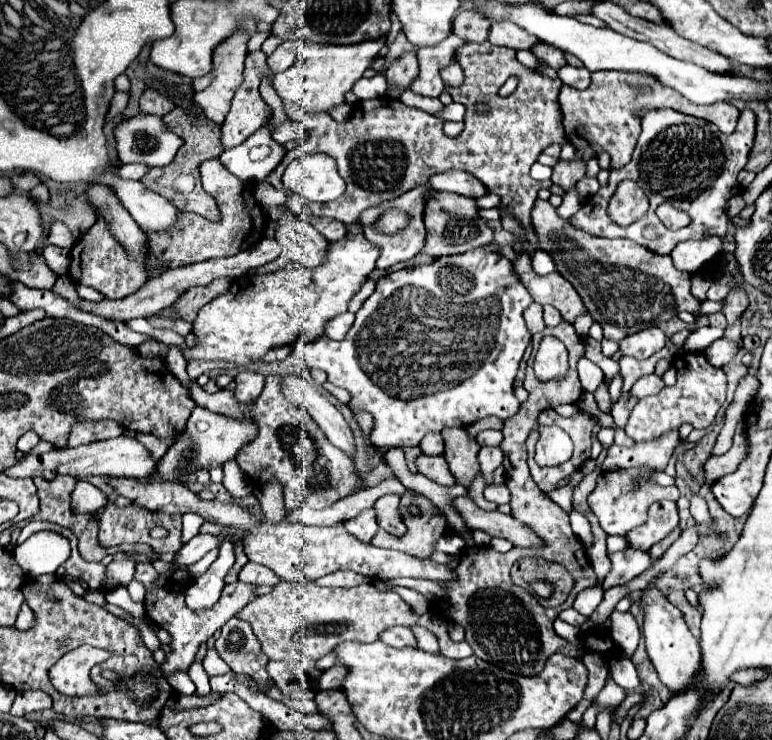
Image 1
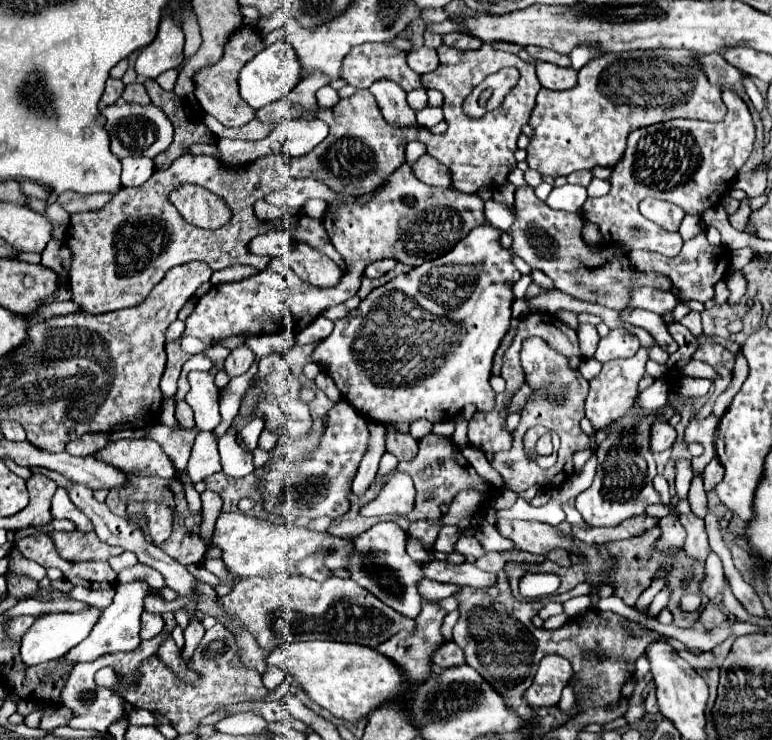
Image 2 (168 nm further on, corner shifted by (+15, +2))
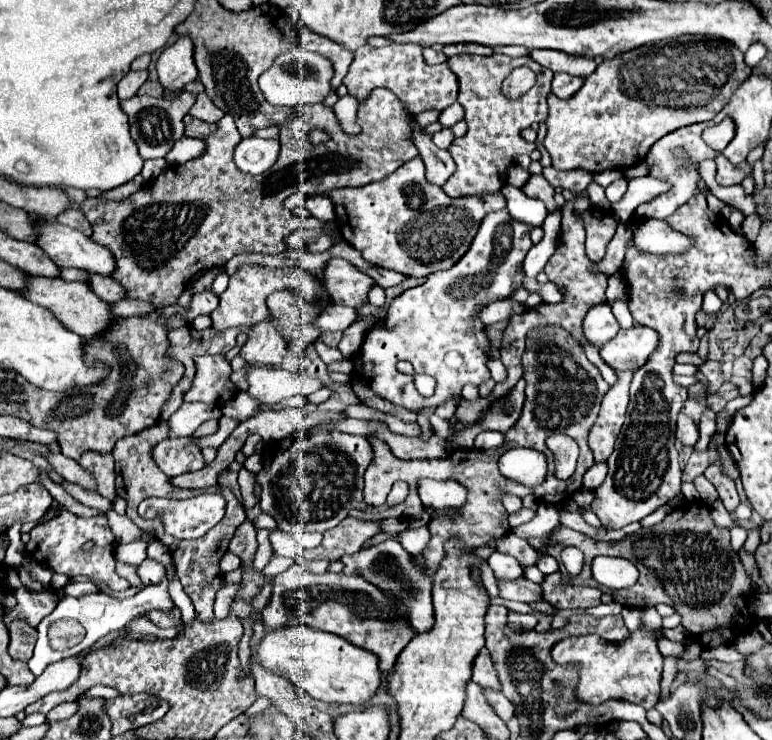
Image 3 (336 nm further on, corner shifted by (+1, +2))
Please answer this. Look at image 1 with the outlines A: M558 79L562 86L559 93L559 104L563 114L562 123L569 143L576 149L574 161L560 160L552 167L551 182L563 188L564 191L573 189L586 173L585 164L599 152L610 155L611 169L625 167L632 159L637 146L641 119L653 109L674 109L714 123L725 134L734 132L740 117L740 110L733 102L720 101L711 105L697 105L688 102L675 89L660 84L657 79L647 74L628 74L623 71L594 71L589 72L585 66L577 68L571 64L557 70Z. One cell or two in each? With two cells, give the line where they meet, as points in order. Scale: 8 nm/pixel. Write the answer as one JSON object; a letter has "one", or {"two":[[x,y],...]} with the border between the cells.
{"A":{"two":[[592,72],[589,76],[590,82],[585,88],[579,89],[562,84]]}}

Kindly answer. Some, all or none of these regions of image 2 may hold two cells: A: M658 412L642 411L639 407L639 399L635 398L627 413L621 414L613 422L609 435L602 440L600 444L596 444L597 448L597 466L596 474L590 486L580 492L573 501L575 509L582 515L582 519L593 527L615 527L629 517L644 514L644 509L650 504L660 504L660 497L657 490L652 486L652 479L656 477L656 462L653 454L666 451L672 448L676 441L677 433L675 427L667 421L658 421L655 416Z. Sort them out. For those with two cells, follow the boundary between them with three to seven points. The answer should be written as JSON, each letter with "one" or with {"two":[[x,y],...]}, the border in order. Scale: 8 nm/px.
{"A":{"two":[[656,421],[651,425],[648,442],[652,454]]}}

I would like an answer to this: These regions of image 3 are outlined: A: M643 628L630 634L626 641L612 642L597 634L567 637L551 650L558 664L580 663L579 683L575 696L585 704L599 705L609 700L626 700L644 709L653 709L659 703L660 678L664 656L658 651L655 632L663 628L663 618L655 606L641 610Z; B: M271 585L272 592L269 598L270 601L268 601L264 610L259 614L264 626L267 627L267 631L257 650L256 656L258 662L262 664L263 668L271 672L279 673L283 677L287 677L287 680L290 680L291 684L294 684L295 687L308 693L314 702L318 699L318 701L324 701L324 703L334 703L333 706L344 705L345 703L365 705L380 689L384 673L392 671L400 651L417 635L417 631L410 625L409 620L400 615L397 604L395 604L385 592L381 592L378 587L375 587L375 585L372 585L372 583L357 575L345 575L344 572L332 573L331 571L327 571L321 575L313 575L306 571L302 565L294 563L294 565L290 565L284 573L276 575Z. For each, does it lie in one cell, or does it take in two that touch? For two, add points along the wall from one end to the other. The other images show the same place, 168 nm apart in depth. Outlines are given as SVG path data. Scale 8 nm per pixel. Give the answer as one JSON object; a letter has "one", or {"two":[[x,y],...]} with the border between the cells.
{"A":"one","B":{"two":[[267,630],[305,624],[311,628],[333,632],[372,652],[377,657],[383,673]]}}

